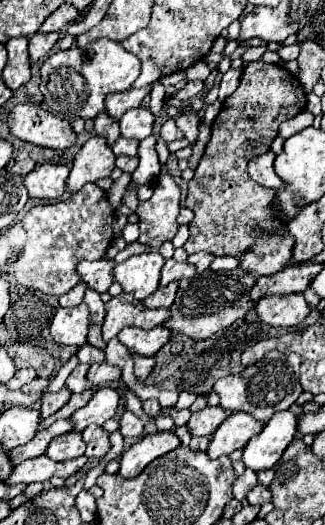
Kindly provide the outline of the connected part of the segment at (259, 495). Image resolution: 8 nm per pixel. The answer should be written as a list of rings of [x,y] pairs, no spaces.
[[[257,484],[257,486],[247,494],[247,500],[249,500],[249,504],[263,506],[263,504],[271,502],[271,492],[269,492],[263,484]]]

